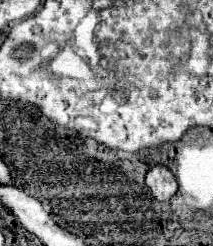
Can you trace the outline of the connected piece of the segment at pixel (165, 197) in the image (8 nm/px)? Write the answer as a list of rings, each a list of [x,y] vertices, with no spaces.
[[[153,165],[149,171],[147,171],[147,177],[145,177],[145,185],[149,187],[151,195],[165,203],[169,201],[175,193],[177,193],[177,181],[173,177],[173,173],[163,167],[163,165]]]

